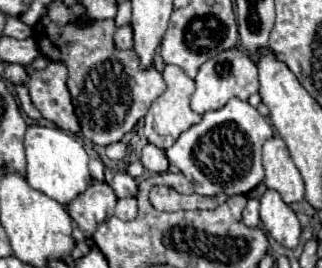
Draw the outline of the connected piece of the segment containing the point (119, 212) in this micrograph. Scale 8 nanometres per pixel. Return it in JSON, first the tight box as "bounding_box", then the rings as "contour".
{"bounding_box":[116,199,136,219],"contour":[[[120,199],[116,205],[116,217],[118,219],[134,219],[136,217],[136,199]]]}

